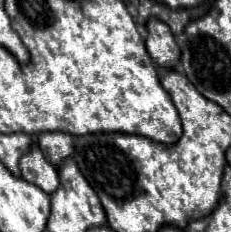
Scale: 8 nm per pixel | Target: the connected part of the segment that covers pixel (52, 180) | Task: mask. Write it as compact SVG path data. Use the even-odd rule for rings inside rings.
M36 143L30 147L30 151L26 155L22 155L20 175L22 175L22 179L38 185L46 193L54 193L58 189L58 171L44 159L44 155Z

